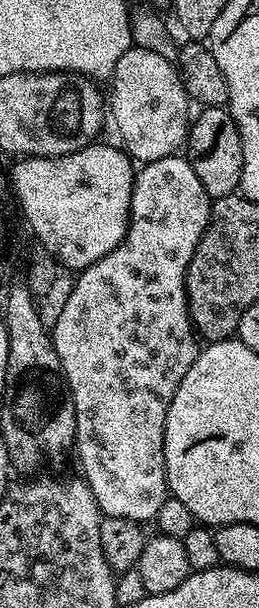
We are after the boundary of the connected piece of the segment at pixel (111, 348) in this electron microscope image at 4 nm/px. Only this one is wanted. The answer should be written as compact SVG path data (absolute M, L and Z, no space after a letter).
M174 156L144 163L136 171L133 179L129 227L125 233L125 239L114 250L107 252L107 256L103 256L95 264L91 264L86 270L76 275L71 296L67 296L67 304L63 307L59 320L51 327L53 347L61 361L61 372L65 375L65 385L69 388L69 396L74 404L77 421L75 455L77 454L78 460L81 461L80 473L91 488L97 507L106 518L119 516L123 520L132 522L152 523L156 519L160 506L163 505L163 500L169 494L169 486L165 482L165 457L163 456L167 408L183 376L187 376L187 368L195 364L199 349L199 338L189 315L189 293L185 291L185 277L187 268L191 264L191 256L195 256L195 248L199 248L199 240L209 223L210 209L211 199L207 188L203 188L199 176L195 176L195 168L191 168L188 157Z

